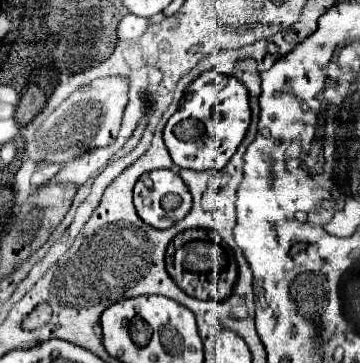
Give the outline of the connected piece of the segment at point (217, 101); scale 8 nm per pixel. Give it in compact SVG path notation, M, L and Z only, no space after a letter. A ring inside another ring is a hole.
M209 70L187 88L183 102L163 130L163 140L179 168L223 170L245 138L249 122L251 112L245 86L241 86L233 76Z

